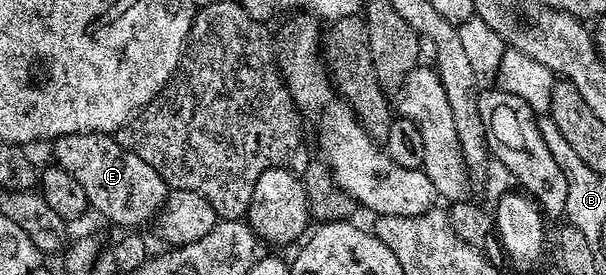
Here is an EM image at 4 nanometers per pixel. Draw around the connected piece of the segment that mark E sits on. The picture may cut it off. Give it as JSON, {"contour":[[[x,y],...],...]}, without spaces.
{"contour":[[[81,132],[68,134],[53,141],[53,163],[59,168],[68,170],[80,186],[84,186],[84,194],[88,194],[88,202],[93,211],[98,211],[106,220],[119,224],[122,230],[138,230],[155,219],[162,210],[162,204],[168,195],[168,185],[144,158],[136,158],[132,150],[124,150],[120,142],[105,132]]]}

